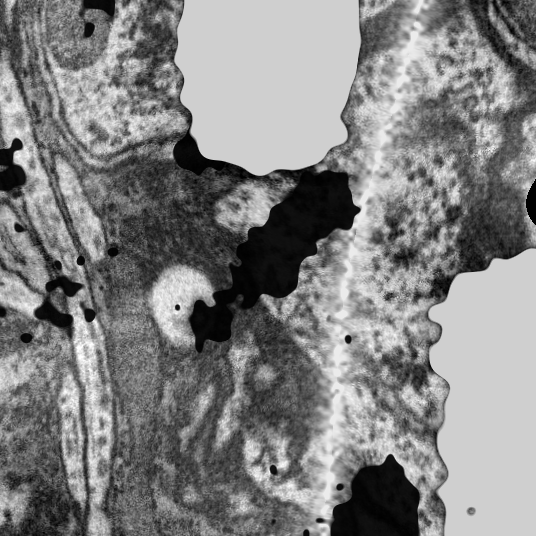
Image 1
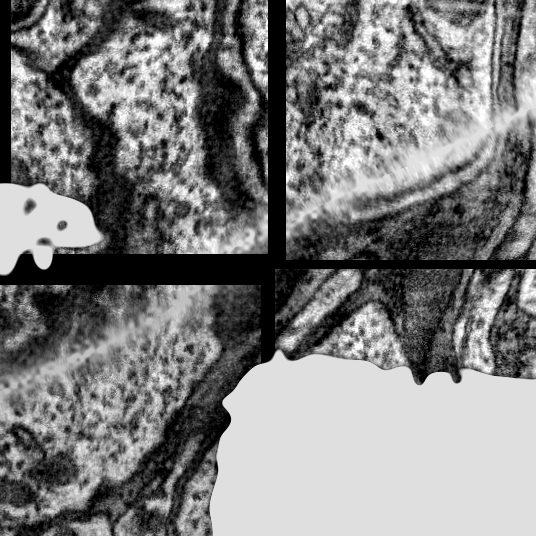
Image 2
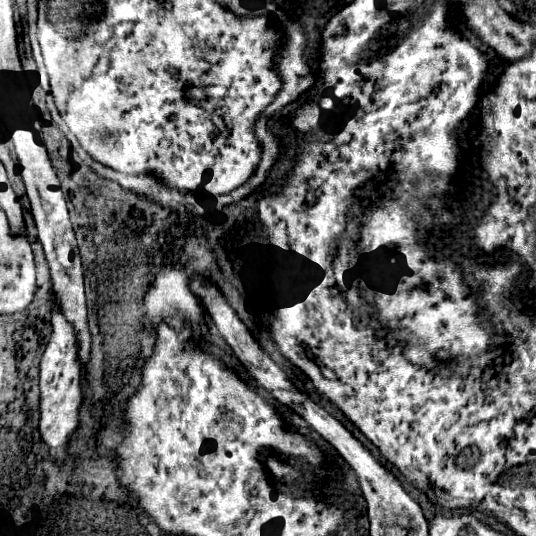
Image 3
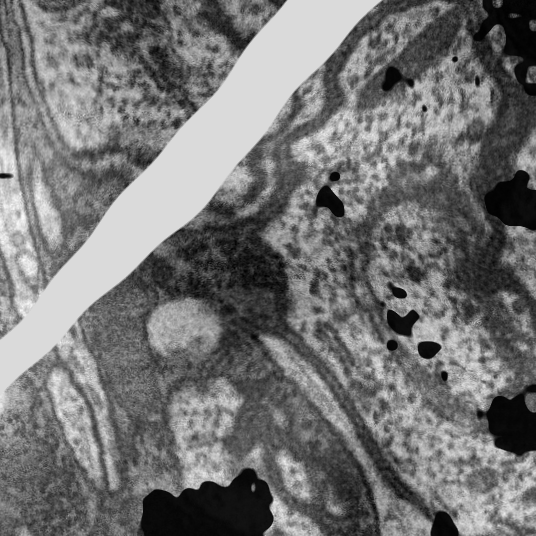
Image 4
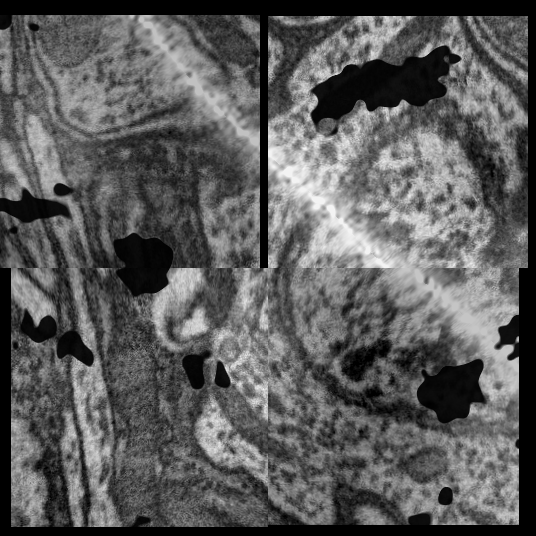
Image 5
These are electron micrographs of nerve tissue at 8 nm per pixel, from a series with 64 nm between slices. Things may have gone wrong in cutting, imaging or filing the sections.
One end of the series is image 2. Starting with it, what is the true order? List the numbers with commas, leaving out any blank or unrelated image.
2, 3, 4, 1, 5

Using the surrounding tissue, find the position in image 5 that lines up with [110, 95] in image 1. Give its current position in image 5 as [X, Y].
[101, 87]

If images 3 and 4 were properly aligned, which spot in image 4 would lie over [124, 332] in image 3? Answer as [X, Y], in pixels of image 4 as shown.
[127, 355]

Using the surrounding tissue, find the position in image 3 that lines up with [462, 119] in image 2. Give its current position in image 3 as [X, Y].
[84, 120]

